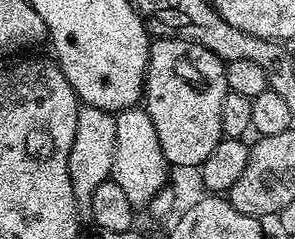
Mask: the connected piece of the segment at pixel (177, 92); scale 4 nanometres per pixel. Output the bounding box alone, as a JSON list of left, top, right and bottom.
[143,37,227,167]

